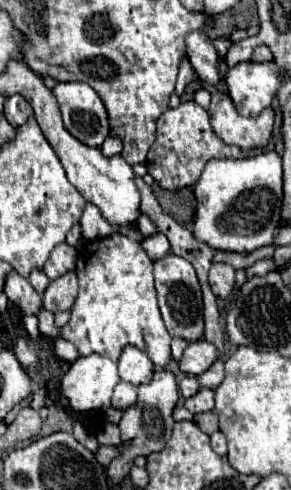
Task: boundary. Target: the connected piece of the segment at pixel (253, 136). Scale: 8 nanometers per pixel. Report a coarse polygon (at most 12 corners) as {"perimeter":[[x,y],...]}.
{"perimeter":[[215,92],[207,112],[225,144],[263,148],[273,130],[271,108],[257,118]]}

